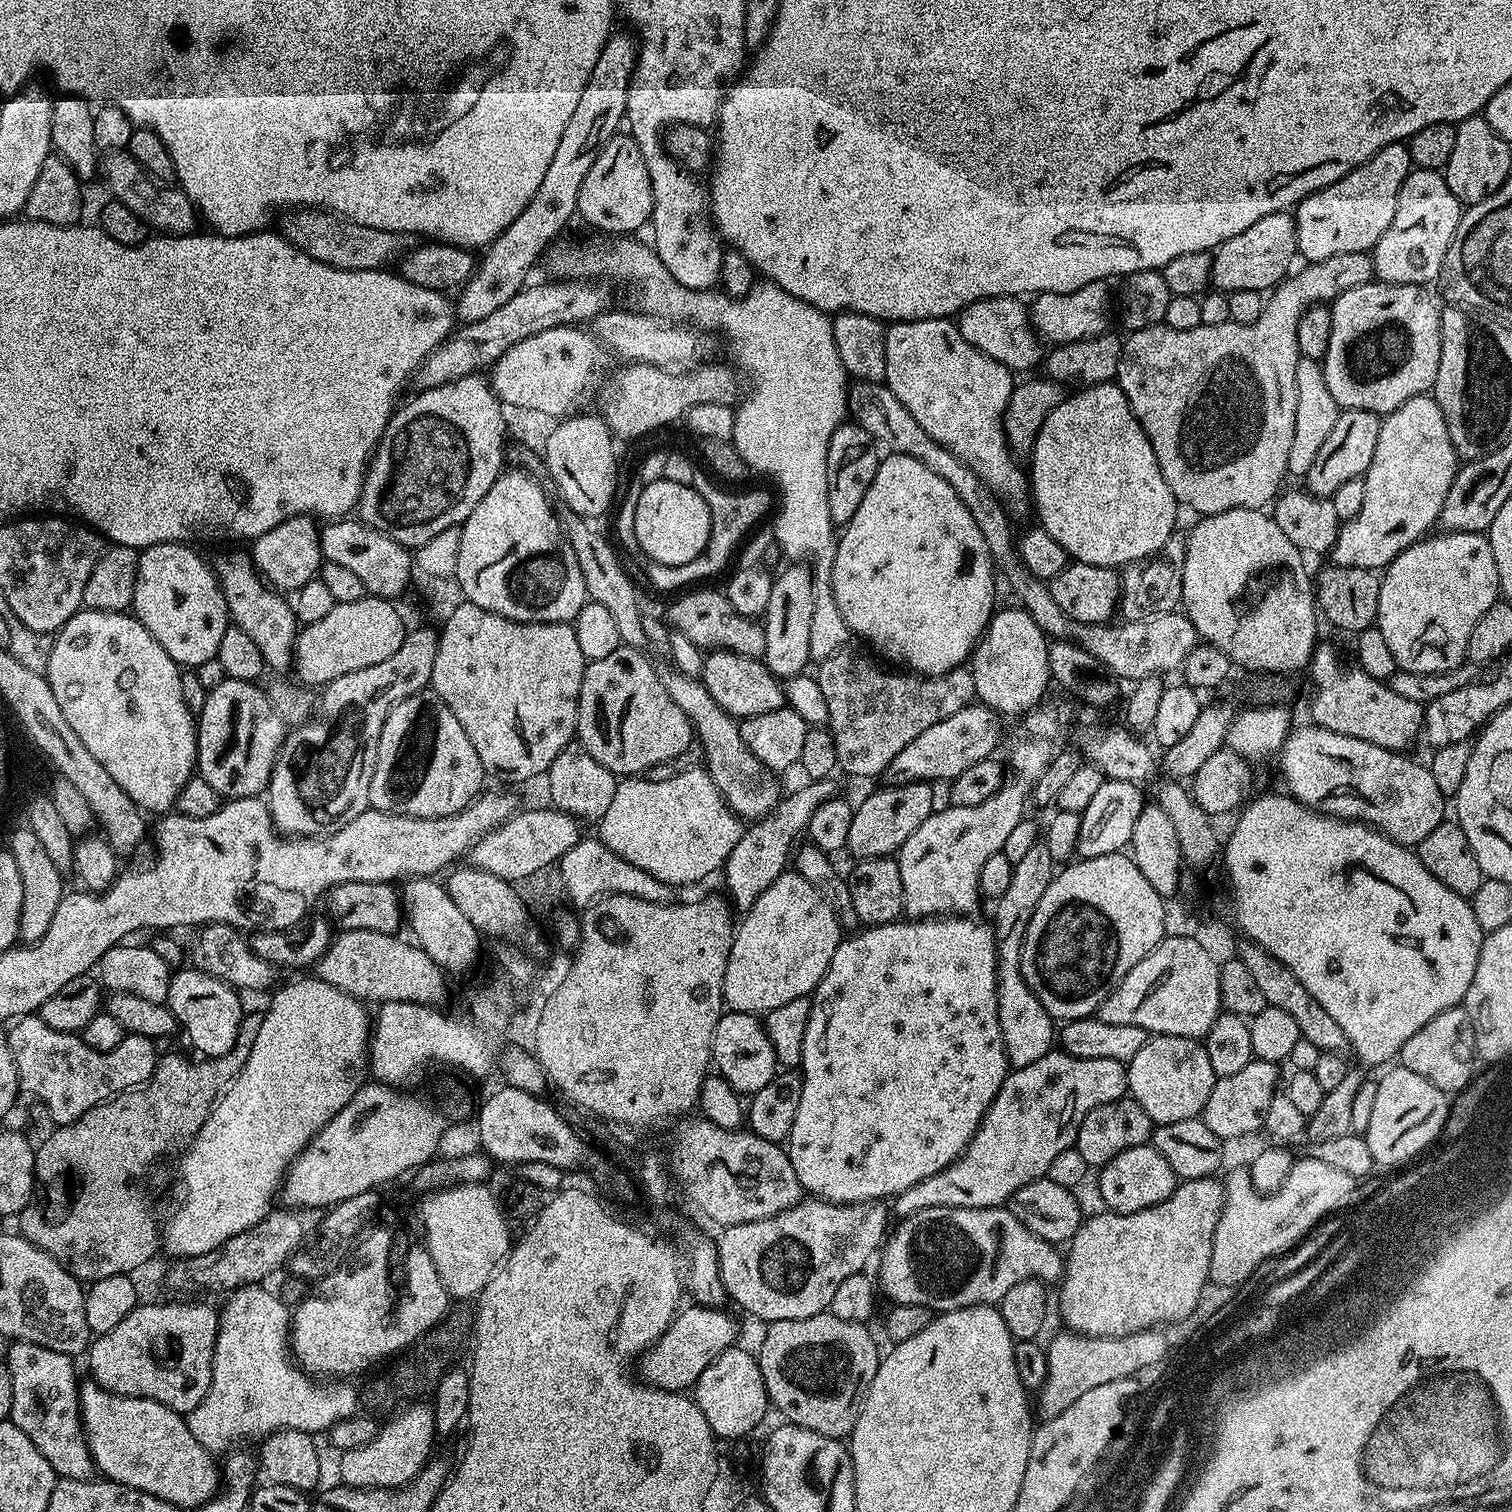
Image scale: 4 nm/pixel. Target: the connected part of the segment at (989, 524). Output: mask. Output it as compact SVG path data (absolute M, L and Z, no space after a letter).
M869 380L855 381L848 390L848 410L855 423L860 424L862 430L866 430L866 434L870 434L889 453L918 458L922 466L934 470L938 478L954 486L954 494L962 498L966 510L970 510L970 518L974 518L978 530L982 530L982 538L986 538L993 565L998 569L1002 580L1018 594L1020 607L1030 614L1030 618L1034 618L1034 622L1038 622L1045 636L1052 640L1068 640L1078 645L1093 656L1097 665L1105 664L1114 675L1129 682L1144 679L1148 675L1167 674L1166 672L1172 672L1175 668L1177 671L1190 650L1198 646L1196 628L1180 610L1154 614L1141 620L1124 620L1118 625L1116 622L1083 624L1070 618L1061 610L1058 602L1054 602L1047 583L1034 578L1034 574L1030 574L1030 570L1026 570L1026 566L1020 561L1020 554L1014 543L1014 532L1012 536L1012 524L1008 521L1005 505L1000 498L988 489L982 478L978 478L978 474L974 474L974 470L970 470L970 466L966 466L966 462L954 458L954 454L950 454L946 446L938 446L938 442L934 442L934 438L930 438L930 434L926 434L926 430L918 426L914 414L910 414L910 410L906 410L906 406L898 402L887 384L875 384Z

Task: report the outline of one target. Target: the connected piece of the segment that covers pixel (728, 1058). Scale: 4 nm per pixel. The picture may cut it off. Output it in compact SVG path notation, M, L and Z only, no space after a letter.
M725 1011L712 1035L712 1064L736 1093L753 1094L766 1086L778 1073L778 1065L761 1017L750 1012Z

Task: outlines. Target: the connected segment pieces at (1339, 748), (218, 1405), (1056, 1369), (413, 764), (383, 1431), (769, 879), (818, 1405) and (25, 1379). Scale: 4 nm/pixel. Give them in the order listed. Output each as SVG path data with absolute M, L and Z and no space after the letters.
M1308 722L1305 723L1305 728L1300 726L1293 727L1288 733L1288 737L1284 740L1284 745L1280 748L1278 759L1280 759L1280 772L1284 775L1284 784L1287 795L1292 796L1298 802L1302 802L1308 808L1313 808L1315 812L1320 812L1323 816L1334 816L1338 820L1350 820L1366 824L1370 828L1376 829L1377 832L1384 836L1389 836L1397 844L1405 846L1415 846L1422 842L1422 838L1426 838L1426 834L1430 834L1430 830L1434 830L1434 826L1445 823L1444 804L1446 797L1442 794L1442 790L1438 790L1438 782L1434 782L1434 774L1431 767L1427 763L1419 764L1416 760L1411 760L1408 754L1400 752L1392 752L1388 748L1382 746L1374 746L1374 742L1366 742L1362 738L1354 738L1350 734L1334 734L1334 730L1326 730L1319 728L1317 724Z
M246 1284L227 1297L228 1305L220 1312L210 1390L206 1390L206 1398L202 1398L196 1409L186 1416L190 1434L194 1434L204 1449L213 1454L227 1454L239 1445L236 1444L239 1440L248 1440L251 1436L263 1438L269 1432L327 1433L338 1421L357 1415L362 1404L358 1392L348 1385L351 1383L317 1382L296 1363L290 1351L290 1308L264 1287L268 1286Z
M1159 1327L1143 1328L1141 1332L1125 1336L1084 1336L1081 1332L1060 1330L1060 1333L1046 1344L1048 1369L1044 1383L1038 1389L1041 1417L1062 1414L1086 1390L1102 1386L1105 1382L1124 1380L1143 1367L1159 1362L1161 1352L1170 1344L1170 1338Z
M431 690L415 692L410 698L398 702L391 708L388 712L386 722L382 726L382 738L378 742L378 758L376 759L374 778L370 782L368 803L371 807L382 810L383 812L393 812L394 814L402 814L403 816L417 816L418 818L449 816L450 814L458 814L471 800L476 799L480 795L482 789L485 787L484 779L486 779L486 773L482 762L478 758L474 746L470 746L470 738L466 738L466 730L462 730L462 726L458 723L458 718L454 718L454 714L450 714L448 707L437 698L435 692Z
M412 1402L389 1420L392 1421L385 1428L383 1425L366 1446L349 1448L341 1455L344 1457L340 1460L339 1479L343 1483L352 1488L400 1488L424 1469L433 1455L432 1439L438 1436L431 1407L424 1402Z
M832 778L809 779L801 788L794 789L789 796L788 793L781 795L780 801L768 815L760 817L759 820L745 827L742 838L738 838L738 846L734 846L734 850L730 850L730 854L724 859L722 869L724 884L728 887L727 899L733 909L746 910L754 906L762 890L766 890L766 886L773 884L786 871L787 864L784 863L787 860L789 863L790 853L797 843L796 832L803 833L807 829L814 810L818 810L822 802L837 795L833 780Z
M827 1311L810 1318L773 1320L765 1328L768 1329L760 1344L758 1363L771 1407L775 1411L777 1408L789 1424L797 1424L835 1440L851 1437L860 1413L860 1404L864 1401L870 1382L874 1382L874 1374L882 1359L881 1349L876 1349L876 1340L868 1333L869 1325L842 1322L842 1318L834 1318Z
M17 1340L11 1345L6 1363L10 1370L10 1379L14 1381L14 1406L11 1419L38 1446L42 1458L50 1462L57 1477L65 1480L90 1480L97 1471L92 1460L88 1440L84 1436L84 1423L80 1421L80 1389L76 1380L76 1368L73 1357L62 1354L58 1350L50 1350L46 1346L31 1344L25 1340Z

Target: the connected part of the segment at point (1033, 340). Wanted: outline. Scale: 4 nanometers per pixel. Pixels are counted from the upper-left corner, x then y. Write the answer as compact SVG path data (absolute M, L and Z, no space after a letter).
M992 296L989 300L974 302L958 316L958 327L962 338L970 342L982 354L1002 362L1013 373L1019 374L1027 368L1041 363L1042 347L1035 331L1030 327L1030 312L1023 299L1015 296Z

